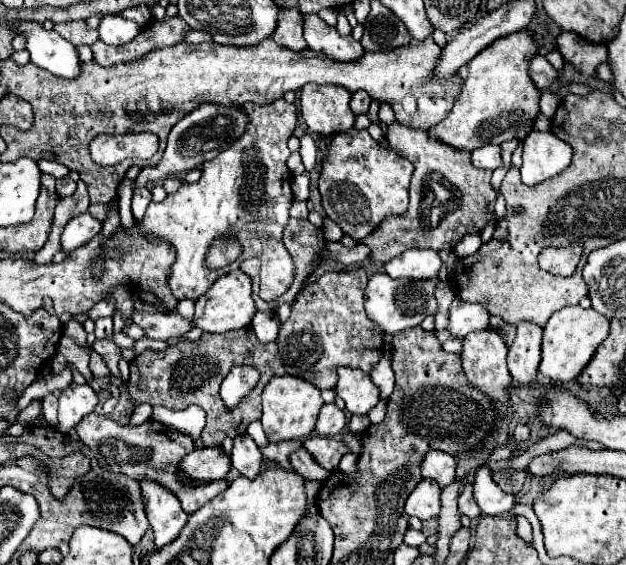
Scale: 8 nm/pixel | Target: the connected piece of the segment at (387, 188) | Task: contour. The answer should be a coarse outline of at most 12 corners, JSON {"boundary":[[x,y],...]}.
{"boundary":[[369,131],[335,135],[323,209],[355,241],[405,215],[413,165]]}

